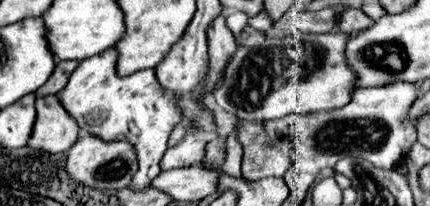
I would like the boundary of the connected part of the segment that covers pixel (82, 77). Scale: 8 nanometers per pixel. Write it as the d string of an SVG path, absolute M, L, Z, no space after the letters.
M107 48L99 56L87 58L79 64L79 68L71 74L67 88L61 92L61 102L67 112L77 120L79 128L87 134L95 134L103 140L127 140L137 150L138 171L133 177L134 190L147 190L149 182L159 174L159 160L167 150L167 140L171 130L183 120L181 112L181 98L163 88L155 76L155 70L139 70L131 76L117 76L117 48Z

